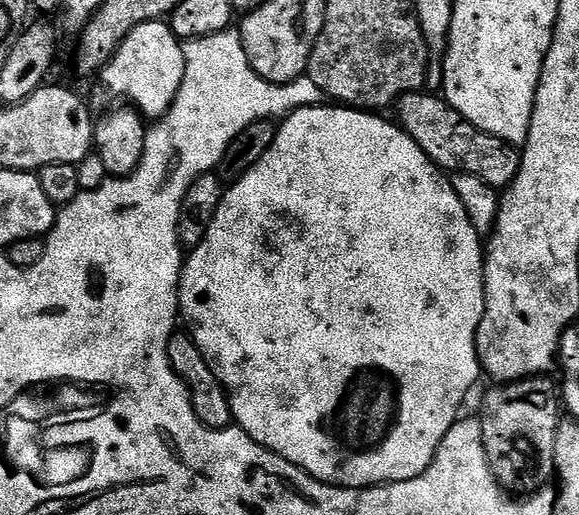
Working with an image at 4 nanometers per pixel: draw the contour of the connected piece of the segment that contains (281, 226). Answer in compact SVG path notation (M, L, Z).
M321 105L318 107L302 107L299 111L293 111L279 124L274 145L258 157L258 161L253 165L241 179L236 180L225 190L222 201L218 205L218 213L214 213L214 221L206 229L206 237L197 247L191 248L187 252L180 269L180 313L179 318L186 326L187 334L192 336L194 345L202 349L202 357L206 357L206 365L218 377L218 381L228 392L228 400L232 406L232 417L235 426L240 427L258 445L270 449L278 457L290 461L300 471L305 471L313 481L326 483L329 487L378 487L385 483L401 483L410 481L418 477L434 461L438 445L450 433L450 429L461 418L460 406L464 403L464 398L472 391L472 386L476 383L476 378L481 378L482 368L480 359L476 355L476 334L478 325L482 321L484 312L484 261L486 258L485 248L482 246L482 236L470 225L470 217L458 201L458 193L454 193L452 180L445 172L437 167L436 162L418 144L404 132L404 128L395 122L387 123L376 113L369 113L364 109L353 109L348 105Z

